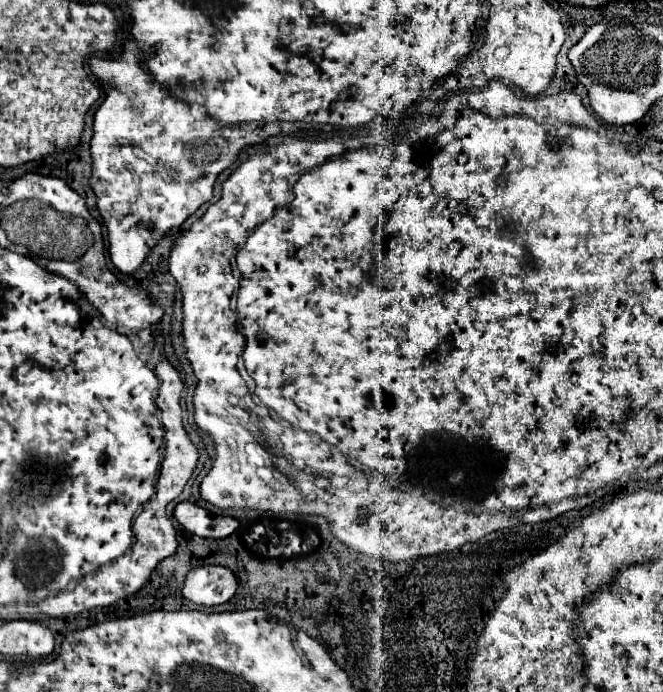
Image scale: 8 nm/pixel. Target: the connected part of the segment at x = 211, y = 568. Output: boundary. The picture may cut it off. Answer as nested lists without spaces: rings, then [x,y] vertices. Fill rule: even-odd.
[[[199,565],[191,569],[183,583],[183,597],[207,607],[227,603],[237,591],[237,577],[221,565]]]

